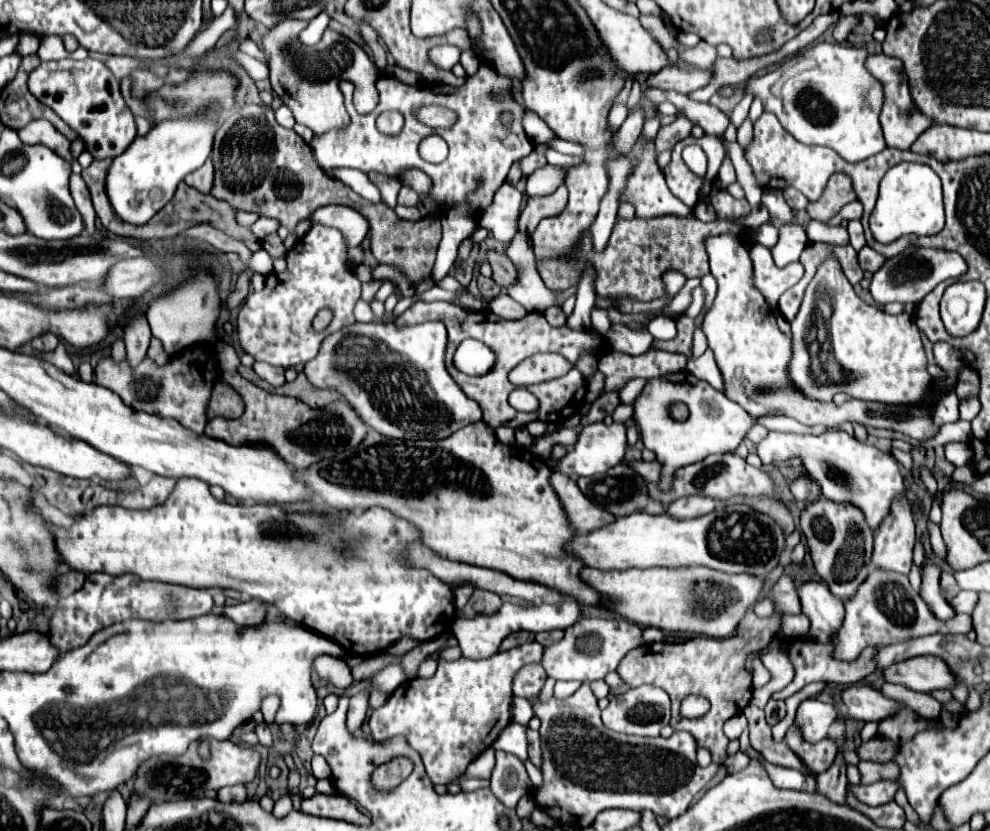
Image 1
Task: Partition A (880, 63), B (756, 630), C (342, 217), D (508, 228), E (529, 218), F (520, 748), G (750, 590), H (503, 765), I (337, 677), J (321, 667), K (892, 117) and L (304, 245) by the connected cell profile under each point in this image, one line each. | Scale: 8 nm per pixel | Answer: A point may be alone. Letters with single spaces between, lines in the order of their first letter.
A K
B
C
D
E
F
G
H
I J
L

